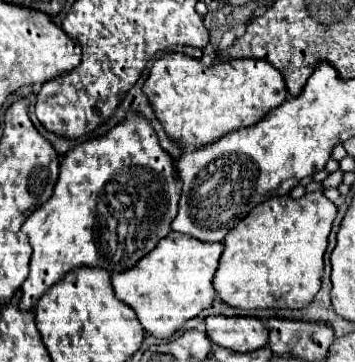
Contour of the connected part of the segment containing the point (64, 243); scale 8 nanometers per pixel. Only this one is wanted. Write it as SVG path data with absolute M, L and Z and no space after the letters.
M127 112L125 120L103 136L91 138L71 148L63 156L53 196L33 210L33 214L23 224L23 232L29 236L33 256L31 272L21 286L23 294L19 306L33 310L47 288L61 280L61 276L75 266L97 266L109 272L123 272L135 266L157 246L161 238L171 232L171 222L177 216L179 196L181 180L177 178L175 160L161 148L151 122L141 112Z

